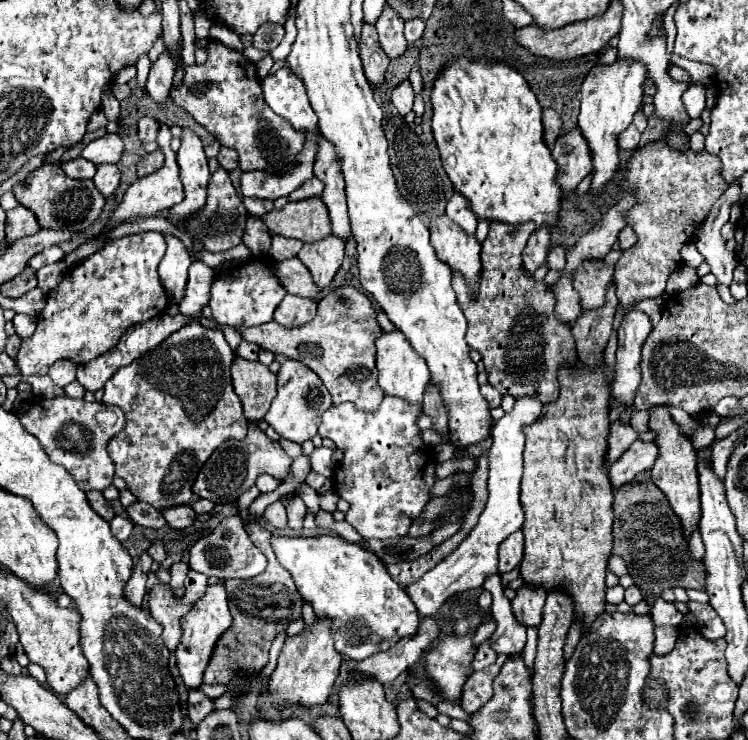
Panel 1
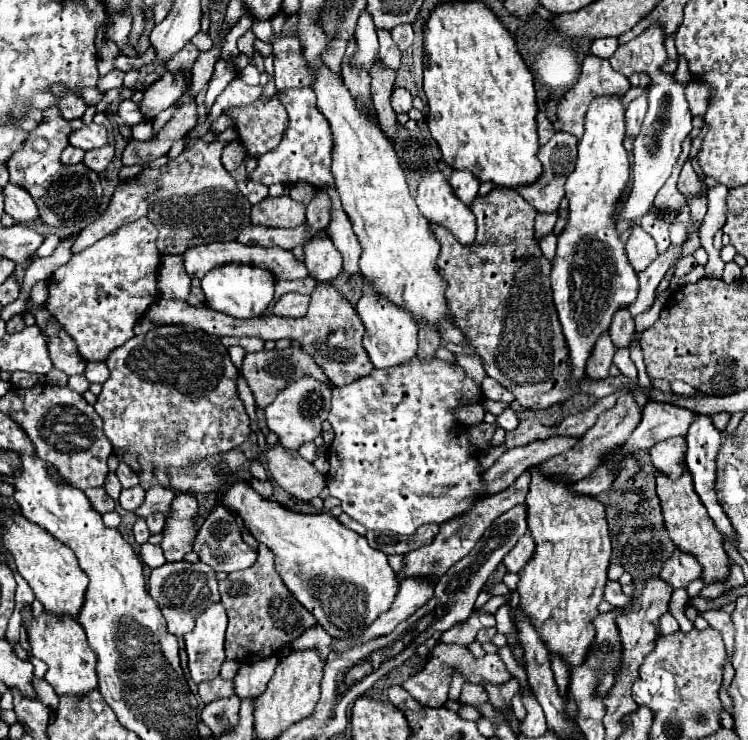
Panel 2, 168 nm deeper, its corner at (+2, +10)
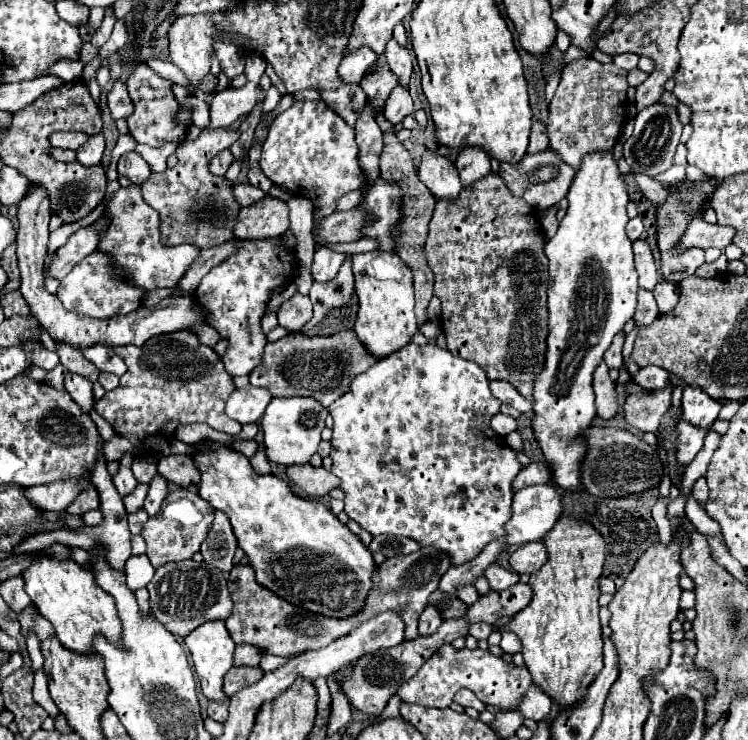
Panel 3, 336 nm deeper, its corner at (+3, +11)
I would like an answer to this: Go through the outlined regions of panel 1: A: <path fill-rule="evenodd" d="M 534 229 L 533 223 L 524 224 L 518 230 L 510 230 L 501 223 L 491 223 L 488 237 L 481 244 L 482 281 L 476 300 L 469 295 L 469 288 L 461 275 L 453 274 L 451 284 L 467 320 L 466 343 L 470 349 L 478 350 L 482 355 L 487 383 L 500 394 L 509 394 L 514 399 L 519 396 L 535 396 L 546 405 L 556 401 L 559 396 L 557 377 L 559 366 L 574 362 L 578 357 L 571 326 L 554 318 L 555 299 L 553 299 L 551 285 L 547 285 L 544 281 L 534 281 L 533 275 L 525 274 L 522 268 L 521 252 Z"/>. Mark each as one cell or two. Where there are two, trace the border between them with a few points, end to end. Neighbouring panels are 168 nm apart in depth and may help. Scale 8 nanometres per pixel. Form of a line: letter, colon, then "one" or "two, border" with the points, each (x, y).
A: one

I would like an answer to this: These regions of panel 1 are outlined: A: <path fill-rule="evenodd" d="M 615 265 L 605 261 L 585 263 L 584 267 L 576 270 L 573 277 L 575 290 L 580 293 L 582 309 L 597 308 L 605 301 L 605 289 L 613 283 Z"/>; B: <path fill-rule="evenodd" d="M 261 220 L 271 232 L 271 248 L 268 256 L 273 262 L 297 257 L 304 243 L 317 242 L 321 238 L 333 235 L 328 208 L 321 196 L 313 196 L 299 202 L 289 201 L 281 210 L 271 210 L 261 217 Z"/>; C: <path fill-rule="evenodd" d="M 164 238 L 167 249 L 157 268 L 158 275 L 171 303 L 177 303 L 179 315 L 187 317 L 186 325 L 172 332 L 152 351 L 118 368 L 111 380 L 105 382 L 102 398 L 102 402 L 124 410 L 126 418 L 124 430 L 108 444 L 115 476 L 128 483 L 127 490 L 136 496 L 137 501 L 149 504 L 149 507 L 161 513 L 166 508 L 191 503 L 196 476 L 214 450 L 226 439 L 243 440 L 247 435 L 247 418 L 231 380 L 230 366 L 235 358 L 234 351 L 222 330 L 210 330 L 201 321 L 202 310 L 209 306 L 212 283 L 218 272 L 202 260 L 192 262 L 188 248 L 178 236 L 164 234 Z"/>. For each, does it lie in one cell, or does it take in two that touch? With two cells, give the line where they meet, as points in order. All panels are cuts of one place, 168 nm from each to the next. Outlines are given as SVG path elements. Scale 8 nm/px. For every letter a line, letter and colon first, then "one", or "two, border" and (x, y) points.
A: one
B: two, border (271, 235), (280, 233), (304, 242)
C: two, border (192, 262), (187, 271), (185, 288), (177, 303)

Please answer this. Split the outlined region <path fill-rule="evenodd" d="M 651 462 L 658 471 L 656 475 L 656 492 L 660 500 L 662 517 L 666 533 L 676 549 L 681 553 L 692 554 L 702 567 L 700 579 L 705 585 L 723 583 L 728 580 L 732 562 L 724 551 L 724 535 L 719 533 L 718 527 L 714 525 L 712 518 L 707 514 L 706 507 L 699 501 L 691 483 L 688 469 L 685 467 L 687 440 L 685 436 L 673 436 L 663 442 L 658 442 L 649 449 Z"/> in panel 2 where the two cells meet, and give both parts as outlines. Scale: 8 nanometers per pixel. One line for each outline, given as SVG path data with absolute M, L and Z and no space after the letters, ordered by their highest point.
M673 436L658 442L649 449L651 462L659 472L666 474L671 481L679 481L685 473L687 440L685 436Z
M685 469L679 481L671 481L666 474L659 471L656 471L655 475L665 532L668 533L671 542L676 545L676 549L681 550L681 553L688 552L698 560L702 567L700 579L705 585L726 582L730 576L732 562L724 551L724 535L719 533L718 527L707 514L706 507L699 501L698 494L695 494L688 469Z

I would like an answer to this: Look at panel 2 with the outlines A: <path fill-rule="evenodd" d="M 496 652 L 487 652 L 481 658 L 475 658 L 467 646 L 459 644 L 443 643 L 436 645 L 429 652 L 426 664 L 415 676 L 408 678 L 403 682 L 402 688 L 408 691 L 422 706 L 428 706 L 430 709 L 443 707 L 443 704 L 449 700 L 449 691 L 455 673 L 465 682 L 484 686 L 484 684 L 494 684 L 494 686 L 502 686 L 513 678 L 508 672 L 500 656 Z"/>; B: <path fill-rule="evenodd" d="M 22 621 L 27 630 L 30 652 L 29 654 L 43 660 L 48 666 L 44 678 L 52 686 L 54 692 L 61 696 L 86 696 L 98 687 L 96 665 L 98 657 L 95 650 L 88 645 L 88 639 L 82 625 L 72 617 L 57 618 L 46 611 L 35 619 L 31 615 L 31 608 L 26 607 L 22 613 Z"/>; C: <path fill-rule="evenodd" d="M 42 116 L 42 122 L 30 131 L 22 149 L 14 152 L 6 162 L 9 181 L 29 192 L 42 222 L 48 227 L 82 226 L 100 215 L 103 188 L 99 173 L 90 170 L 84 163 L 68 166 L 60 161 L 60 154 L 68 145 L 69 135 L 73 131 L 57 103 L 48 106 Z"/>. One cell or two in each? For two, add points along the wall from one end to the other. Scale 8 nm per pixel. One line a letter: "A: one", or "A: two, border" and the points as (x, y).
A: one
B: one
C: one

